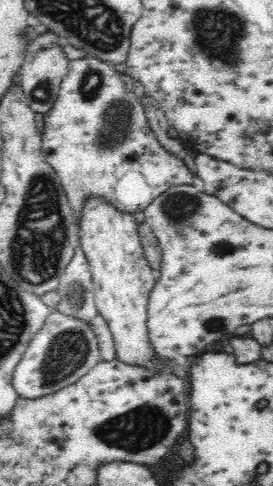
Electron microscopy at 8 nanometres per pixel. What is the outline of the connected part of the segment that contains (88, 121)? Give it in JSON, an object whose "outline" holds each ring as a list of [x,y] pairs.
{"outline":[[[84,56],[69,62],[68,72],[60,81],[56,96],[52,99],[50,112],[42,116],[40,128],[41,150],[45,161],[61,179],[70,212],[81,218],[88,198],[103,198],[119,212],[138,212],[159,194],[171,186],[190,185],[193,182],[190,170],[180,157],[170,153],[168,147],[155,137],[147,118],[138,110],[140,102],[130,93],[112,65],[96,57]]]}

